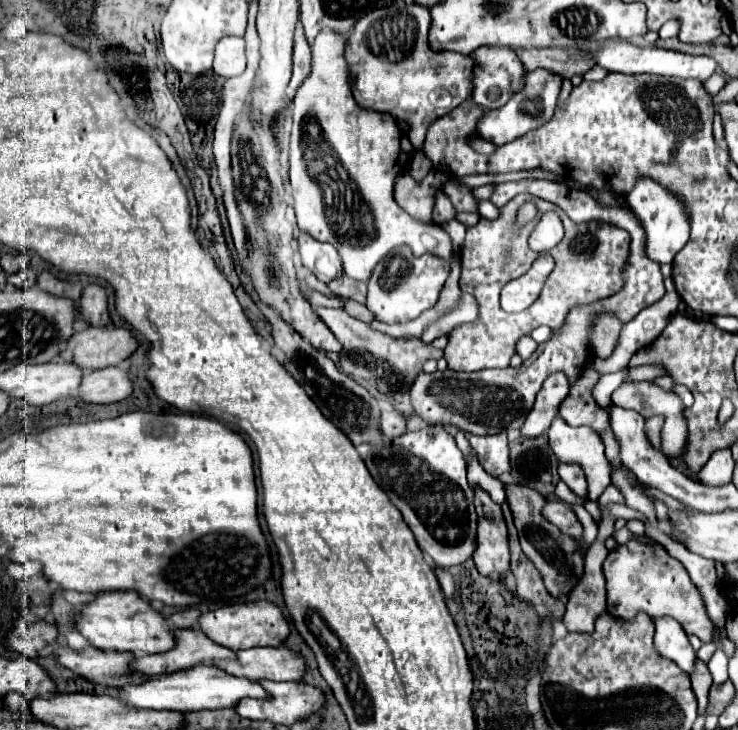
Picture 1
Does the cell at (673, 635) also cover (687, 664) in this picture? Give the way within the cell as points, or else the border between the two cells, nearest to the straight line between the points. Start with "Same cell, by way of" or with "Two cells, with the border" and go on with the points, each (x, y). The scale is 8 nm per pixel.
Same cell, by way of (675, 650)

